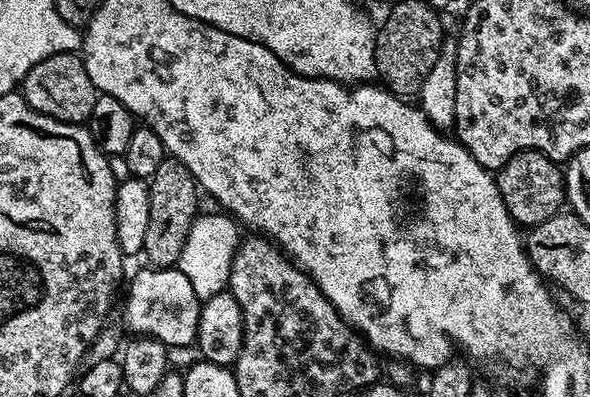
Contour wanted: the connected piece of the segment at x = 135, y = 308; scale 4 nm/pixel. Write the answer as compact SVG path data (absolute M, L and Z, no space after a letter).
M177 266L147 270L130 283L130 292L126 295L125 330L138 337L159 339L166 348L193 344L198 337L202 308L196 290Z

